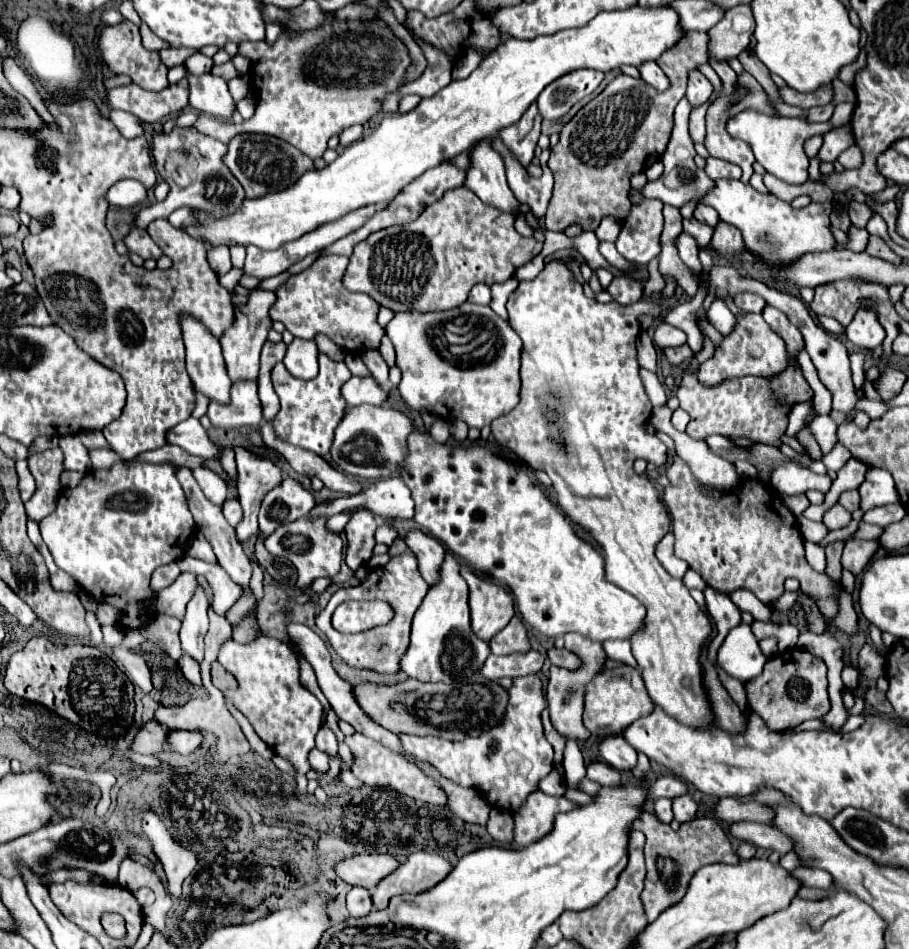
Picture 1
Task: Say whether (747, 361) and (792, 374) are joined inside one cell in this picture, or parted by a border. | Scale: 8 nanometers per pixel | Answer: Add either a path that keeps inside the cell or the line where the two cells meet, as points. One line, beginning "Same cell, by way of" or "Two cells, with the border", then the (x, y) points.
Two cells, with the border (716, 386), (723, 383), (724, 380), (749, 375), (772, 377), (786, 368), (788, 355), (784, 341), (769, 327)

